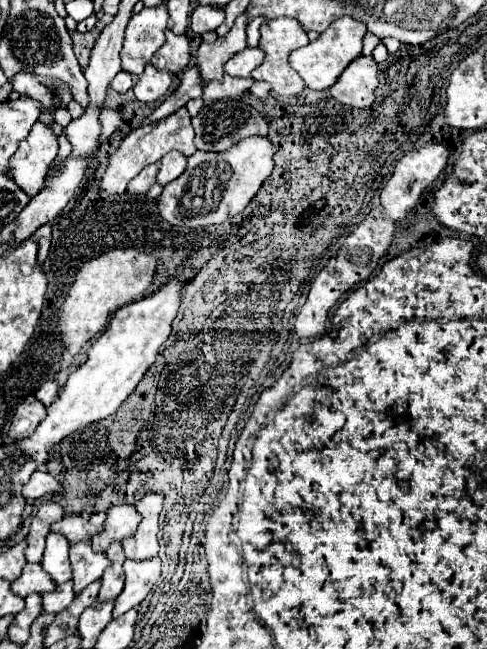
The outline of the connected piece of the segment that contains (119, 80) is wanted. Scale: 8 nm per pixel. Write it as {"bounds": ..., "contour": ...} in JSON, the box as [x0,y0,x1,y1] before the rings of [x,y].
{"bounds":[111,72,133,94],"contour":[[[119,72],[113,80],[111,80],[111,86],[113,86],[113,90],[115,92],[119,92],[119,94],[125,94],[131,86],[133,86],[133,76],[131,74],[127,74],[127,72]]]}

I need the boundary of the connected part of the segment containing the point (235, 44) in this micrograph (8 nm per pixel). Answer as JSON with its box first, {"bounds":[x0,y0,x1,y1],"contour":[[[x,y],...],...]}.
{"bounds":[195,14,247,86],"contour":[[[241,14],[231,32],[223,38],[217,38],[215,42],[207,44],[203,42],[197,50],[197,62],[195,62],[195,68],[199,70],[199,82],[205,86],[213,80],[219,80],[223,82],[223,64],[233,56],[237,54],[239,50],[247,48],[247,42],[245,42],[245,28],[247,28],[247,16]]]}

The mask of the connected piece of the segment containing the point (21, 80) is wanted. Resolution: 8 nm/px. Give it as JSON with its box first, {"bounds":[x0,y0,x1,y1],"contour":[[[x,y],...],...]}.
{"bounds":[11,72,53,108],"contour":[[[19,72],[19,74],[15,74],[15,78],[13,78],[11,84],[13,84],[13,90],[19,92],[19,94],[23,92],[29,98],[39,98],[43,102],[43,108],[47,108],[51,104],[53,92],[47,86],[43,86],[35,74]]]}

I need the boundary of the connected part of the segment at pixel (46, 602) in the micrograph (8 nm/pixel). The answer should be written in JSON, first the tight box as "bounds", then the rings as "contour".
{"bounds":[43,582,75,614],"contour":[[[65,582],[65,584],[59,584],[53,592],[47,592],[43,594],[43,610],[45,612],[53,612],[53,614],[59,614],[61,610],[65,610],[71,600],[75,598],[75,592],[73,592],[73,582]]]}

